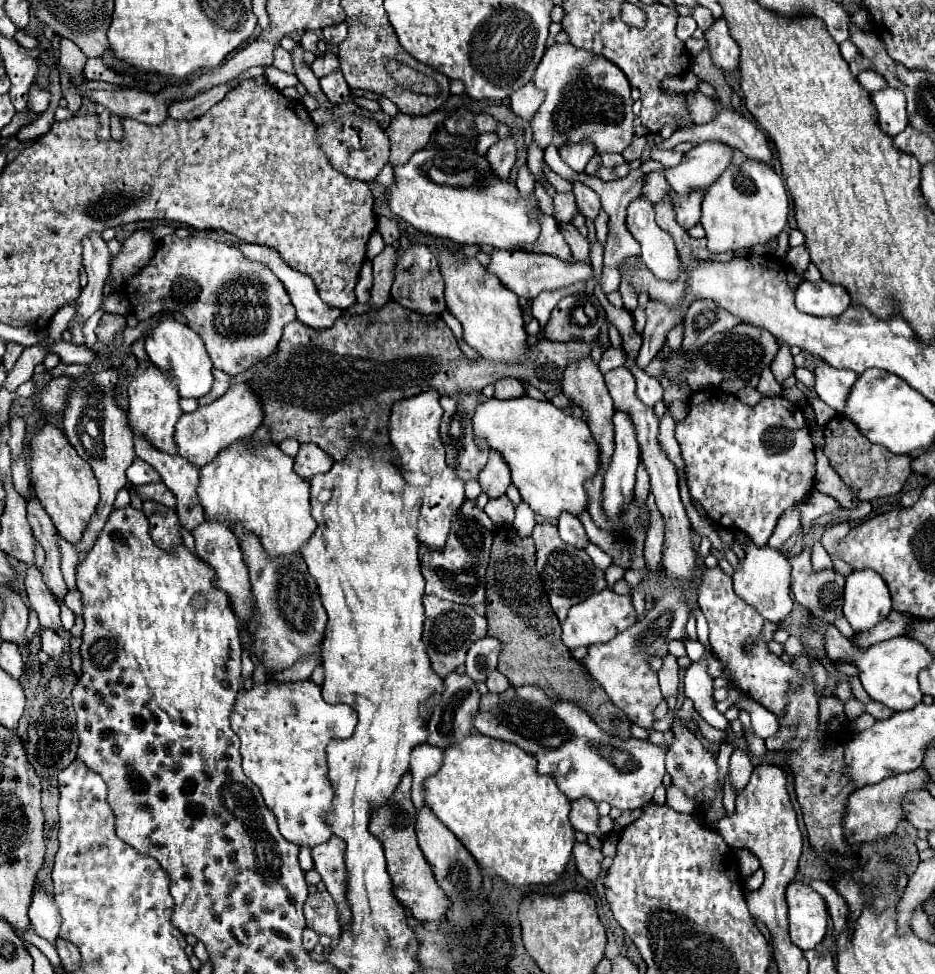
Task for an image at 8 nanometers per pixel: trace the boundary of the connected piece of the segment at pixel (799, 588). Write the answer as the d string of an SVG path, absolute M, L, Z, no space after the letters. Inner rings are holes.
M808 550L788 560L792 566L792 592L796 602L826 622L834 622L842 616L844 586L838 586L840 580L836 570L828 568L816 572L810 564Z

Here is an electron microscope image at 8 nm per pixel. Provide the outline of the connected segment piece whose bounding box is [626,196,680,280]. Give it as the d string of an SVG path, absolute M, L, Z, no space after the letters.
M644 196L630 202L626 226L640 242L640 258L654 272L654 276L660 280L676 280L680 274L680 262L674 240L656 224L652 204Z

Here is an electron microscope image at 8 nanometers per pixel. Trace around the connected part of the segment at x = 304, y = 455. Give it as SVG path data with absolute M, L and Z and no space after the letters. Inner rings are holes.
M302 444L296 458L294 458L294 472L306 480L310 480L316 474L328 472L332 468L334 460L322 452L316 444Z

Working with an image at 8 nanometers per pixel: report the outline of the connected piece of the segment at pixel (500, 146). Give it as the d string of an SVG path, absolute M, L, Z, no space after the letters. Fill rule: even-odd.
M512 136L508 138L500 138L486 154L492 170L500 176L506 178L516 162L516 140Z

